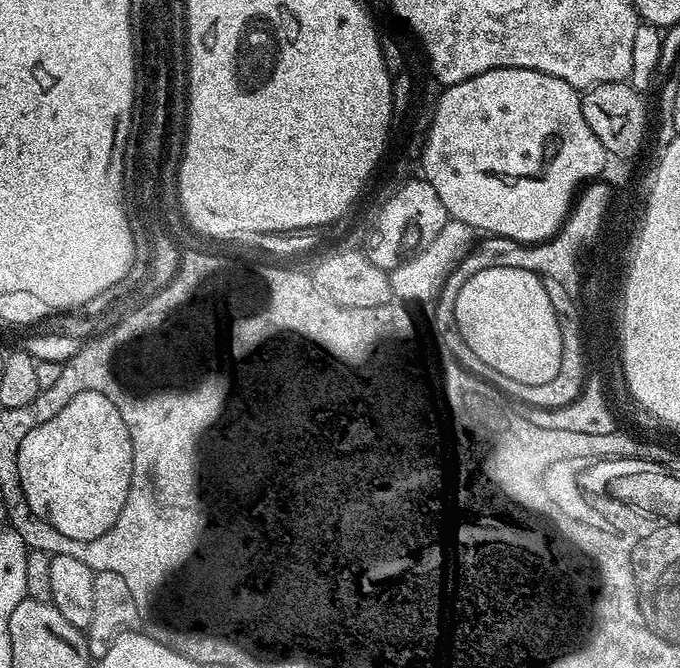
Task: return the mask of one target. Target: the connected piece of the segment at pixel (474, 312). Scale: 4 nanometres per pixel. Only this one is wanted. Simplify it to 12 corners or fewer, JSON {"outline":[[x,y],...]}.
{"outline":[[479,270],[457,287],[466,346],[527,385],[563,342],[543,279]]}

